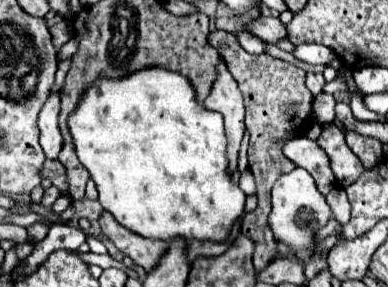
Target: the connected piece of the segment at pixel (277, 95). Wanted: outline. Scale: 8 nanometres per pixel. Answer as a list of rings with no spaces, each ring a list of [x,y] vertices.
[[[212,31],[208,35],[208,43],[220,53],[224,63],[228,65],[228,71],[238,83],[238,89],[244,95],[246,105],[246,129],[250,133],[250,147],[248,147],[248,161],[250,169],[256,181],[256,193],[258,193],[258,207],[242,217],[242,229],[246,237],[252,237],[254,241],[254,267],[256,271],[264,269],[270,259],[276,257],[276,241],[268,229],[268,213],[270,213],[270,189],[276,183],[276,179],[284,173],[290,173],[296,165],[288,161],[282,153],[282,145],[298,137],[308,125],[312,115],[312,93],[306,87],[306,71],[298,69],[292,63],[286,63],[282,59],[276,59],[268,53],[260,53],[260,57],[246,53],[236,37],[226,31]]]

